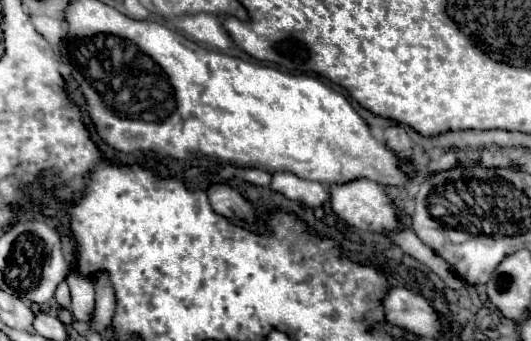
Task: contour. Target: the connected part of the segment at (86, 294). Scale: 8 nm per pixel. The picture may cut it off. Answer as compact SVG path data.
M71 271L69 277L69 287L71 287L71 313L77 321L91 321L93 311L95 311L95 291L93 291L93 281L85 279L77 271Z

